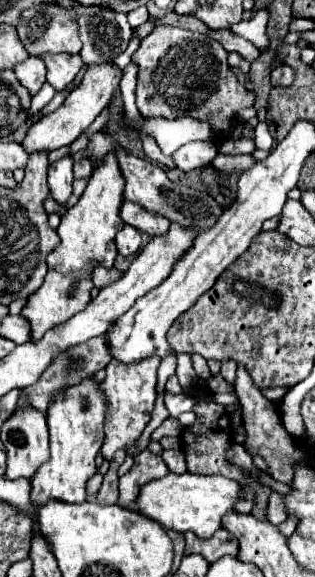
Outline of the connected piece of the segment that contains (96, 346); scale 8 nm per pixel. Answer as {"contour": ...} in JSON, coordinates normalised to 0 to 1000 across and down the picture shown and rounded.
{"contour":[[[324,581],[324,584],[298,584],[298,588],[273,591],[273,598],[235,598],[235,605],[216,605],[210,612],[197,612],[197,619],[184,619],[184,626],[171,626],[171,633],[159,633],[159,640],[146,640],[146,646],[121,657],[121,667],[95,667],[95,674],[70,674],[70,688],[57,698],[89,692],[114,709],[133,709],[133,716],[146,716],[171,678],[216,671],[216,667],[241,667],[260,653],[330,640],[356,626],[349,598],[337,598],[337,594],[343,594],[343,584]]]}

